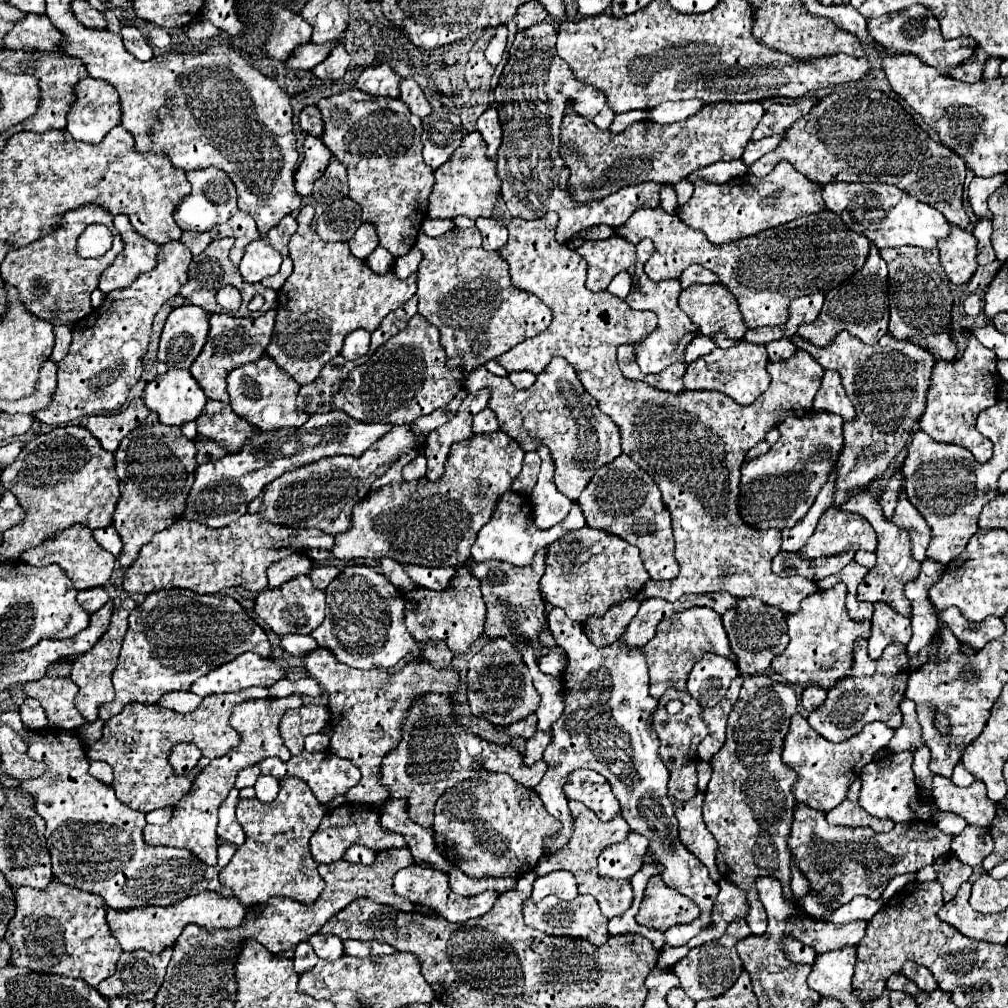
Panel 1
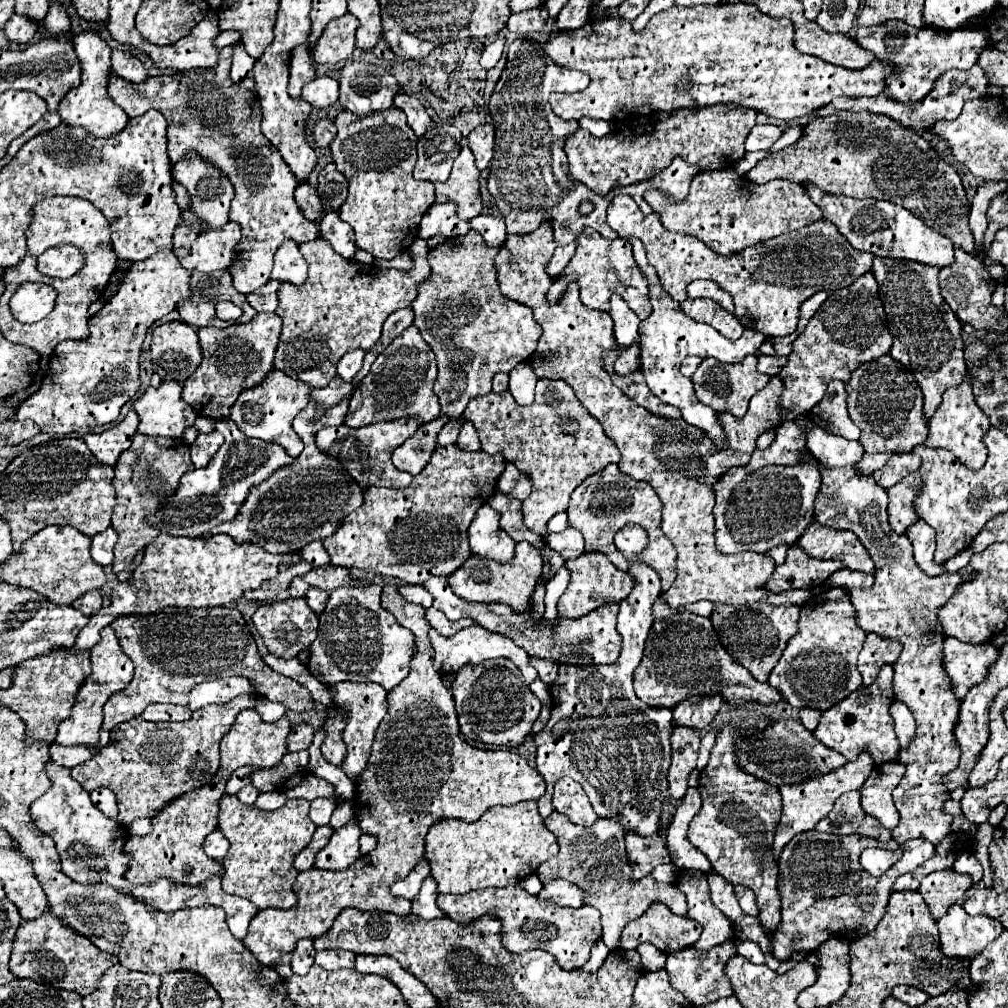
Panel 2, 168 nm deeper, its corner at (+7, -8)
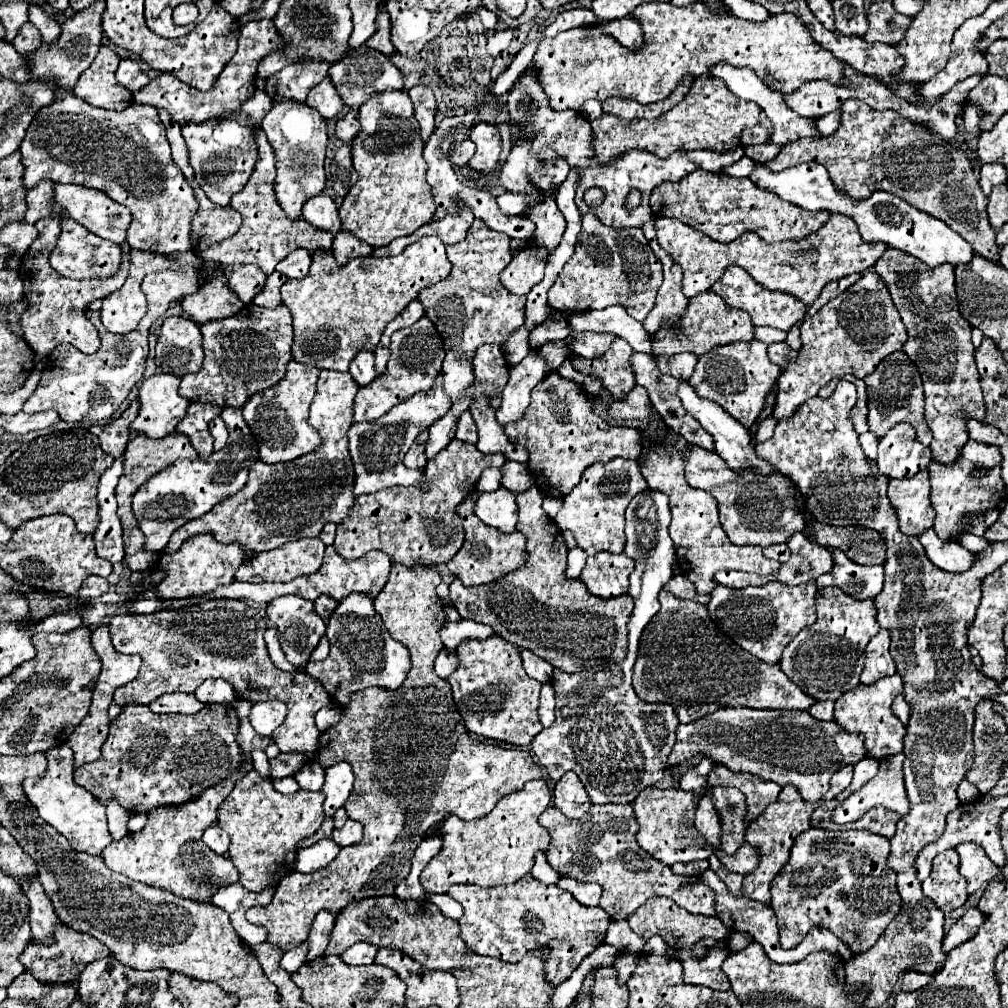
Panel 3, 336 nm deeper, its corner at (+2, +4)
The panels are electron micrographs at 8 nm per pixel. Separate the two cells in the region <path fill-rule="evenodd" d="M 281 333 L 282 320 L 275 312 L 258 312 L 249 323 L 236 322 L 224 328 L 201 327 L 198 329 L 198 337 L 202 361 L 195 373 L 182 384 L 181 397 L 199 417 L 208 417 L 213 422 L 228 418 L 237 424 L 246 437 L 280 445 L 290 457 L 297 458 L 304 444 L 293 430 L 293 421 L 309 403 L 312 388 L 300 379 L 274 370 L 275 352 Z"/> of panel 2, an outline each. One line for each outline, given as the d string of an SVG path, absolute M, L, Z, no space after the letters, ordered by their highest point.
M258 312L249 323L236 322L224 328L201 327L198 329L198 337L202 361L195 373L182 384L182 399L193 407L199 417L208 417L213 422L227 419L230 409L239 395L247 389L261 385L267 374L274 370L275 352L281 333L282 320L275 312Z
M272 370L261 385L243 391L230 409L229 420L235 422L246 437L280 445L290 457L297 458L304 449L300 437L293 430L296 415L307 406L311 386L283 371Z

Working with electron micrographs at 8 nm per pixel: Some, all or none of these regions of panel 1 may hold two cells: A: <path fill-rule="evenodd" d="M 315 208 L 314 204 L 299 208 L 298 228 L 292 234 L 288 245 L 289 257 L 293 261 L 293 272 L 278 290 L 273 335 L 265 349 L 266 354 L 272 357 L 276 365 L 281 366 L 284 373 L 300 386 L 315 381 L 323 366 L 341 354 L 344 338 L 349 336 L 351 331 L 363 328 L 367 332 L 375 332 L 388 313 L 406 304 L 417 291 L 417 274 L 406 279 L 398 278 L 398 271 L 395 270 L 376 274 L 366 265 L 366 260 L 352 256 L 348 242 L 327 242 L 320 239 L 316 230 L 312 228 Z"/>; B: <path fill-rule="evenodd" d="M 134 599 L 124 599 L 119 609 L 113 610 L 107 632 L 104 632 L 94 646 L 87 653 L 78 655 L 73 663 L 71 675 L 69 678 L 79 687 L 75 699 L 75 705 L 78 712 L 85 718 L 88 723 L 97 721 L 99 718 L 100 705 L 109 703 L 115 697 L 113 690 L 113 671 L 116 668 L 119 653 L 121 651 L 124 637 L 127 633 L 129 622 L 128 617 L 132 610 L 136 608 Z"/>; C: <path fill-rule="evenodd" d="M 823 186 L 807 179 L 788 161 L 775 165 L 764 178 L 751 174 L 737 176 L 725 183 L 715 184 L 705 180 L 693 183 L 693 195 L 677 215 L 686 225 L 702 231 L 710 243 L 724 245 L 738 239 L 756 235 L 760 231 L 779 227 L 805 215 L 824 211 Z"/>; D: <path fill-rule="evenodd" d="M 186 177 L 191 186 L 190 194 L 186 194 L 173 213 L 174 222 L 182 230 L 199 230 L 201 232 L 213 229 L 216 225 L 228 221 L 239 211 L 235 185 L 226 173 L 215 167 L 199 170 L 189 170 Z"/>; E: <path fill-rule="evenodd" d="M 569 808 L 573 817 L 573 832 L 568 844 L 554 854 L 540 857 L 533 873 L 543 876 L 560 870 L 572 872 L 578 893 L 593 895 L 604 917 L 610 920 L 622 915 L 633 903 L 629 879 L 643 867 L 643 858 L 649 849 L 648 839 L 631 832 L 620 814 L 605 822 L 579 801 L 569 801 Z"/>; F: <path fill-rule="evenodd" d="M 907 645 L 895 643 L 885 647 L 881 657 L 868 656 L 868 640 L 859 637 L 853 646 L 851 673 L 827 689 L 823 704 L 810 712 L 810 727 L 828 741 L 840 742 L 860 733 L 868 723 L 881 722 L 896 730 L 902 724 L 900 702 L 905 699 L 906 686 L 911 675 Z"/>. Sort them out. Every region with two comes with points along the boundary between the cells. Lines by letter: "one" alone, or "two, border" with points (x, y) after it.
A: one
B: one
C: one
D: one
E: two, border (631, 832), (623, 840), (607, 846), (596, 860), (596, 869), (601, 876), (628, 880)
F: one

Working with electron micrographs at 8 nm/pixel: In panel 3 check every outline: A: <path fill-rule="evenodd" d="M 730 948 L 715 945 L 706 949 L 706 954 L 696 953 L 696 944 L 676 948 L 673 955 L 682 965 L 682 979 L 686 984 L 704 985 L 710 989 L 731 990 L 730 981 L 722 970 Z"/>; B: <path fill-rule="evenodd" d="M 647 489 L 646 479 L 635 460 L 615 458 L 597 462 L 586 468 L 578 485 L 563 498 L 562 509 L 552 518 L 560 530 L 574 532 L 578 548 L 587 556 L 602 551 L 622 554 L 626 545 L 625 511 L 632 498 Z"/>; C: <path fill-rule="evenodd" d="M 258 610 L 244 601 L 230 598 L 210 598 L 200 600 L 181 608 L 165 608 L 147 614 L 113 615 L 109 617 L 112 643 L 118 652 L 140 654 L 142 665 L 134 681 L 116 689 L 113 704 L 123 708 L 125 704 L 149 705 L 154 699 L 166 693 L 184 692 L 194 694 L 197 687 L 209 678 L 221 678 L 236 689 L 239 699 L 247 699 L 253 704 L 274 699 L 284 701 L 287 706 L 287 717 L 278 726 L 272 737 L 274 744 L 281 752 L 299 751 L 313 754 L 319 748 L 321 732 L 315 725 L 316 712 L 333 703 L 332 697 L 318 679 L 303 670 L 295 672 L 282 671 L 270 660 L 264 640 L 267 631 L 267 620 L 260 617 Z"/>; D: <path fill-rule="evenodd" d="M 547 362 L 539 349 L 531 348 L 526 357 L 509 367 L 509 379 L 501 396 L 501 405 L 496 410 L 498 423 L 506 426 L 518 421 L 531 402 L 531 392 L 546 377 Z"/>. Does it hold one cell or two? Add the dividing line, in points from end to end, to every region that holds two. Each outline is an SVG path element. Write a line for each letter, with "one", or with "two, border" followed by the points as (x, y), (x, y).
A: one
B: one
C: one
D: one

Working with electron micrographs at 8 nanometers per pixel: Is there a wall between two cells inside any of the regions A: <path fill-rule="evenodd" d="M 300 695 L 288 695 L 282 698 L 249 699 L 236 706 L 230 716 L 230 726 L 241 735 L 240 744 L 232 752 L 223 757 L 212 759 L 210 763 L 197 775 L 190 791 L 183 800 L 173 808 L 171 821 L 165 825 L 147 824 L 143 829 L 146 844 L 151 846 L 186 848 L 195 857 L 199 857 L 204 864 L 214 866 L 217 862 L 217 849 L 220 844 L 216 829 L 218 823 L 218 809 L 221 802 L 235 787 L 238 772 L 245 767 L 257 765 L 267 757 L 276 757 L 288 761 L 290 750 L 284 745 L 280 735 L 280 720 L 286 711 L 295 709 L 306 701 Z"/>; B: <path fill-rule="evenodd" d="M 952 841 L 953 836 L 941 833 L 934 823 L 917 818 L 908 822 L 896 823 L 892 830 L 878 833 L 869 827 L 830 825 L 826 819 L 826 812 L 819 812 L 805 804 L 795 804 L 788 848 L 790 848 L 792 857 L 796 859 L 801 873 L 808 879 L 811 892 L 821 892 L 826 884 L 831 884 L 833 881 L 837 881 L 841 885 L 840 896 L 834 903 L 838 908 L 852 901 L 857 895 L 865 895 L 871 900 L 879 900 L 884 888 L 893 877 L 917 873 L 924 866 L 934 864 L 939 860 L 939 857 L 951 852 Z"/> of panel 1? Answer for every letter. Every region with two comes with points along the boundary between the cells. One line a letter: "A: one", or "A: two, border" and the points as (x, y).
A: one
B: one

